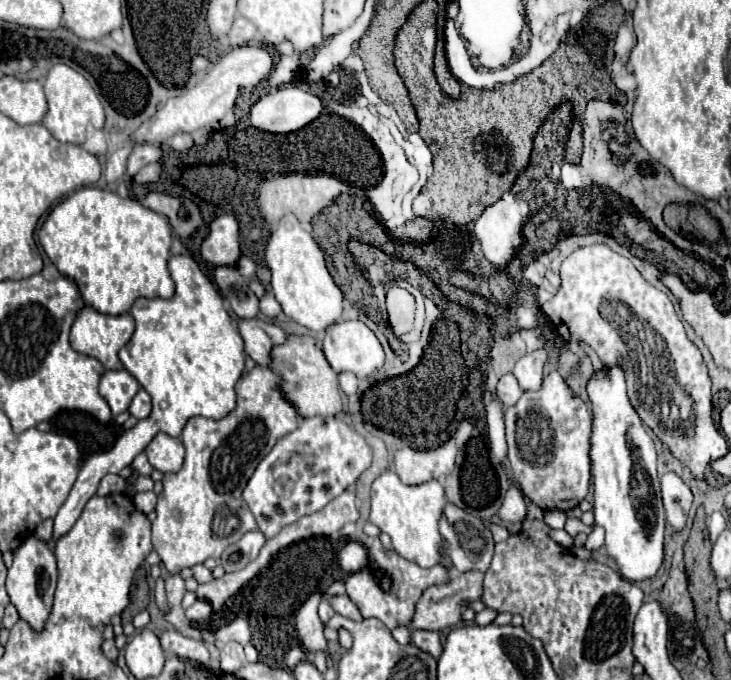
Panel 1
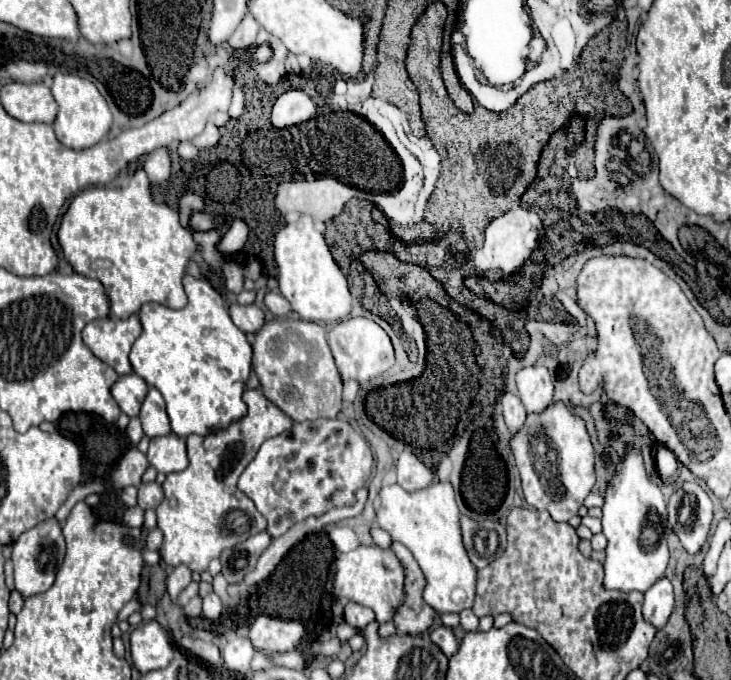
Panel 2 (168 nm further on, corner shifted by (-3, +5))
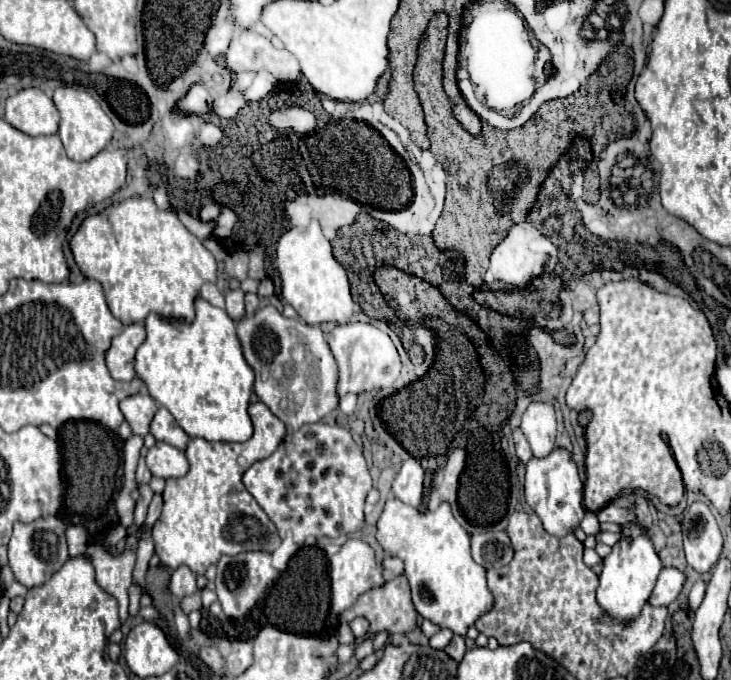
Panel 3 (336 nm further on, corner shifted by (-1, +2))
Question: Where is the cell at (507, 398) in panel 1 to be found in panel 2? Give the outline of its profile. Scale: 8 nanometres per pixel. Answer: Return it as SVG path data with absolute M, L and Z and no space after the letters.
M509 392L503 394L501 398L501 406L503 406L503 416L505 416L505 424L509 426L511 434L517 434L523 424L525 424L525 418L527 418L527 412L521 404L521 400Z

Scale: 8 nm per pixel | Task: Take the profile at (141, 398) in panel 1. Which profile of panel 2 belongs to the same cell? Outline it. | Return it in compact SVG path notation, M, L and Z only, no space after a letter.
M149 388L149 394L147 394L147 398L145 398L143 406L141 406L139 418L143 422L143 430L145 430L145 434L149 438L171 434L169 416L165 412L165 400L163 400L159 390Z

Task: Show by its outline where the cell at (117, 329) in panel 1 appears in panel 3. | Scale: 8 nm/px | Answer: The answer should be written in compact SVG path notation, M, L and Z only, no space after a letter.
M133 323L123 327L123 331L111 339L109 349L105 351L107 367L117 381L131 381L135 379L135 369L133 369L133 359L137 347L145 339L145 327L143 323Z

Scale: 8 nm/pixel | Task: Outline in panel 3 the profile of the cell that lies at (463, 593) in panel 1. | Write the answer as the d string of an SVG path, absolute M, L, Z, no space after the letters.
M405 573L393 577L391 581L387 581L383 587L371 589L367 593L363 593L355 605L351 605L349 609L345 609L339 619L341 623L349 623L355 617L365 617L369 621L369 629L373 631L389 631L389 633L411 633L413 629L417 629L417 611L413 607L411 601L411 591L409 591L409 581L405 577Z

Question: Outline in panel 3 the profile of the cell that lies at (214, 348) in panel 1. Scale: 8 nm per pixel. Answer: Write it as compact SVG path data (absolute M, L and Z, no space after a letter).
M195 297L197 317L193 323L163 319L149 313L145 319L147 339L135 355L137 377L147 385L149 395L171 411L189 437L207 441L247 441L253 425L247 413L253 389L253 369L241 353L235 321L219 307Z

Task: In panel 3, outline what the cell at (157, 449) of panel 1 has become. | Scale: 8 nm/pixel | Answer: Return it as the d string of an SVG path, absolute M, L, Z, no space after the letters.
M157 441L149 451L147 451L147 467L153 475L169 479L169 477L183 477L189 471L189 461L185 453L169 443Z

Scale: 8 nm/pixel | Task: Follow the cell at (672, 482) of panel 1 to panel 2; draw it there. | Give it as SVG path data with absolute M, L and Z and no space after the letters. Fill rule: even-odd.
M685 482L669 500L669 522L667 526L679 536L681 544L685 546L685 550L689 554L697 554L703 550L709 530L711 530L711 520L713 520L713 504L711 498L707 496L707 492L695 484L695 482ZM695 496L697 506L693 510L693 518L689 522L689 526L685 526L679 520L679 510L685 504L685 498Z

